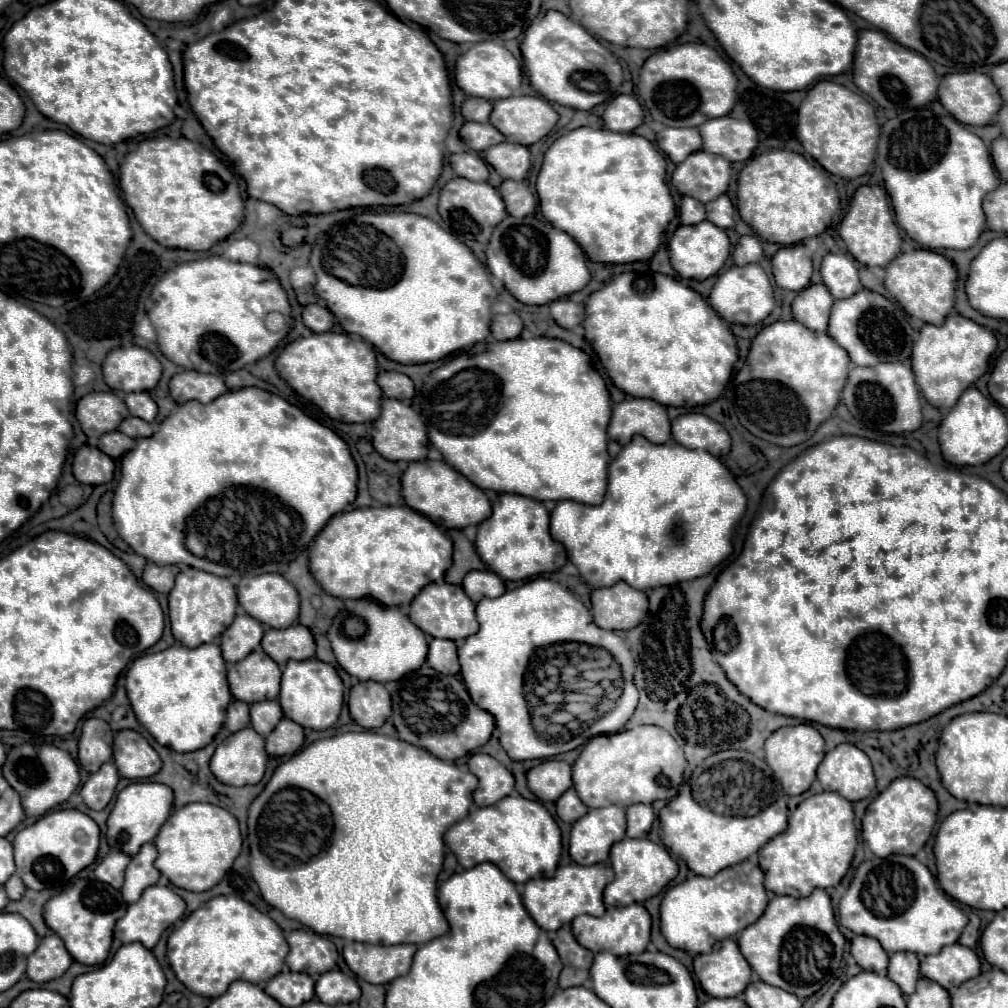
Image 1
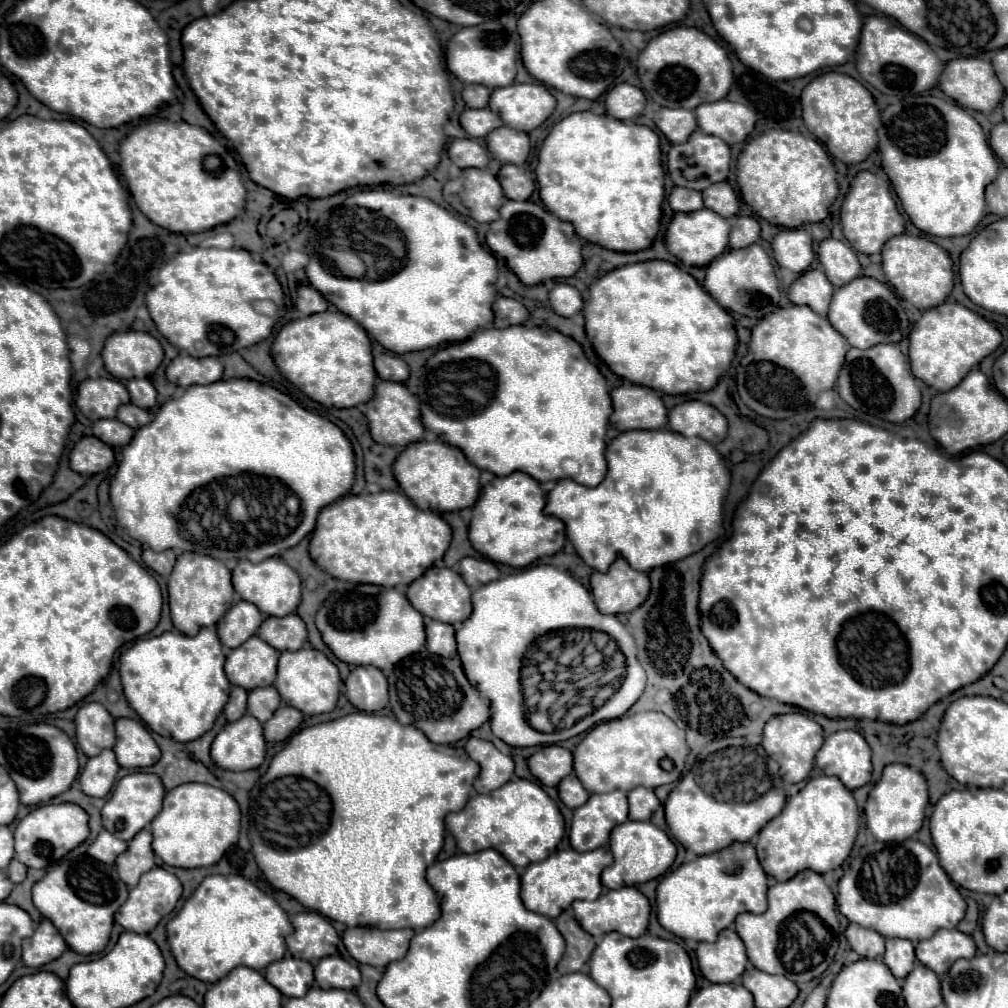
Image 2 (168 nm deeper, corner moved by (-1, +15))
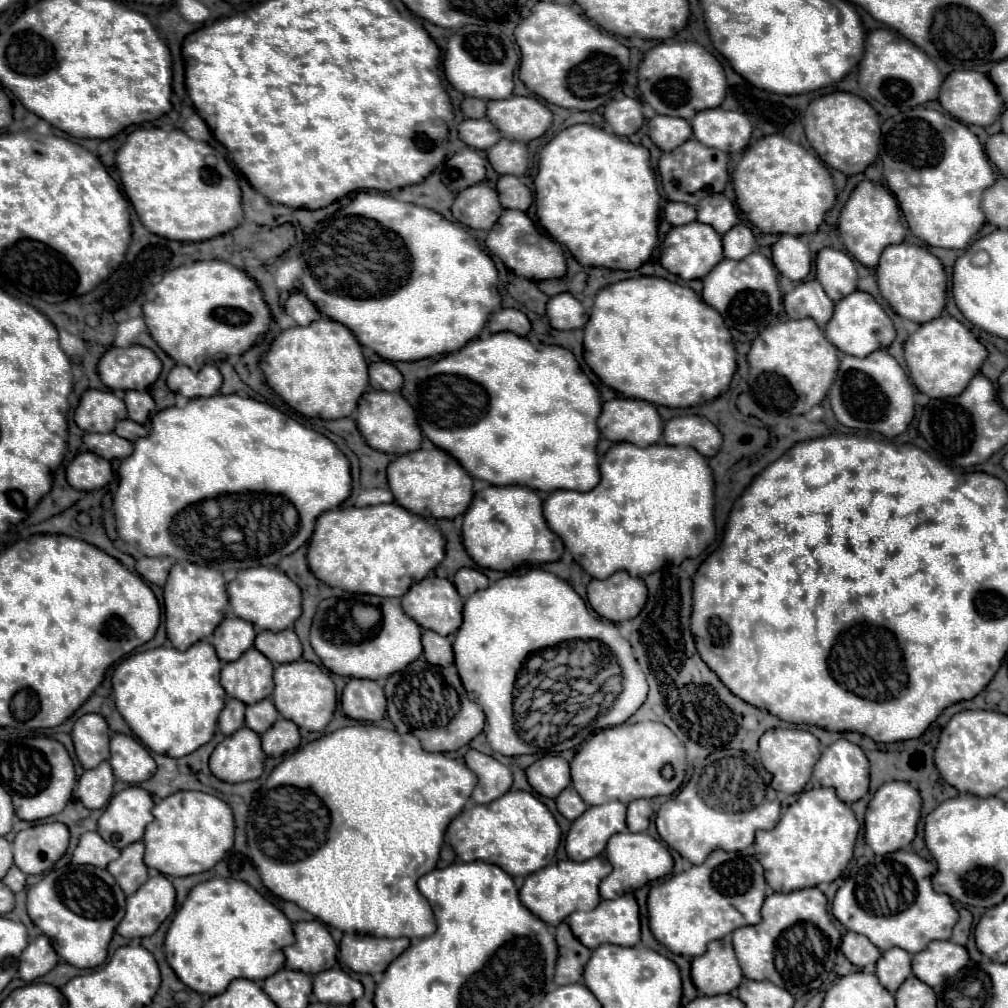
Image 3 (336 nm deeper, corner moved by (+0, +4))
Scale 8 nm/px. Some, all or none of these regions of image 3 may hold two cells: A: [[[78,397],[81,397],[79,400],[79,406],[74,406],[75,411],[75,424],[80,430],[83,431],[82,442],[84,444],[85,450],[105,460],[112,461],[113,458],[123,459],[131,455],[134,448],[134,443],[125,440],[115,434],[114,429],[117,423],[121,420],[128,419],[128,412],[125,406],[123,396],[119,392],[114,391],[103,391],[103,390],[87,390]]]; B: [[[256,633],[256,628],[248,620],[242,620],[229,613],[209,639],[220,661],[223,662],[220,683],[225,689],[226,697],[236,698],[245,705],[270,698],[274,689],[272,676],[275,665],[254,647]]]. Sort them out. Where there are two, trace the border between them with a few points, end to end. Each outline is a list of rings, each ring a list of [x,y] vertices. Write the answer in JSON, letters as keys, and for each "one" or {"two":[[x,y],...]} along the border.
{"A":{"two":[[113,431],[98,432],[84,433]]},"B":{"two":[[253,647],[249,647],[236,659],[223,663]]}}

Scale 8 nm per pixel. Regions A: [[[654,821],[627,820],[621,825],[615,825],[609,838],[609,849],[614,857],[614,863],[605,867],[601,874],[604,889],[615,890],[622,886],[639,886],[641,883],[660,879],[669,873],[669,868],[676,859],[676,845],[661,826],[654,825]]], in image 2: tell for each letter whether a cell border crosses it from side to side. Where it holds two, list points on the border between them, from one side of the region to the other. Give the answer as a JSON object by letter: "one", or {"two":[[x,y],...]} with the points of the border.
{"A":"one"}

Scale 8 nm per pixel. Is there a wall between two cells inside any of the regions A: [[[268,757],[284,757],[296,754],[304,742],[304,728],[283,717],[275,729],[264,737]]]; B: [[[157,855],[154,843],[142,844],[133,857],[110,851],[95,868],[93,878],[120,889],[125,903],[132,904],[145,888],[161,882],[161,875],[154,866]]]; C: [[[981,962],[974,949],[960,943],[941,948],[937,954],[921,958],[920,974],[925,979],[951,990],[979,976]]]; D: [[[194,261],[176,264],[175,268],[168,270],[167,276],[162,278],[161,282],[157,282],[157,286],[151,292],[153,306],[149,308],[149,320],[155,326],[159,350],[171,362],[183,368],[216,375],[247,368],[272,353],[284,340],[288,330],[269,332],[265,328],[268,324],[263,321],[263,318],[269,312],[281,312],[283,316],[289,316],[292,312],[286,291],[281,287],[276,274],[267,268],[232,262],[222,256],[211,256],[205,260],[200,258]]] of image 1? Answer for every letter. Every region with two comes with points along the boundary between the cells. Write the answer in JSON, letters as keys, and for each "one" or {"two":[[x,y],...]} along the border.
{"A":"one","B":{"two":[[131,857],[124,868],[121,888]]},"C":"one","D":"one"}

